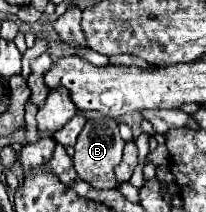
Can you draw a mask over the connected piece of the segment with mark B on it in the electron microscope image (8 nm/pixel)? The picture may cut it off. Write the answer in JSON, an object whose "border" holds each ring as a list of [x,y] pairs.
{"border":[[[97,117],[97,119],[89,119],[83,127],[83,131],[79,133],[79,139],[75,143],[75,155],[73,155],[73,167],[77,171],[77,175],[87,181],[91,187],[95,189],[115,189],[119,183],[115,179],[115,165],[121,161],[123,155],[123,147],[125,141],[119,135],[119,125],[115,119],[107,119],[107,117]]]}

